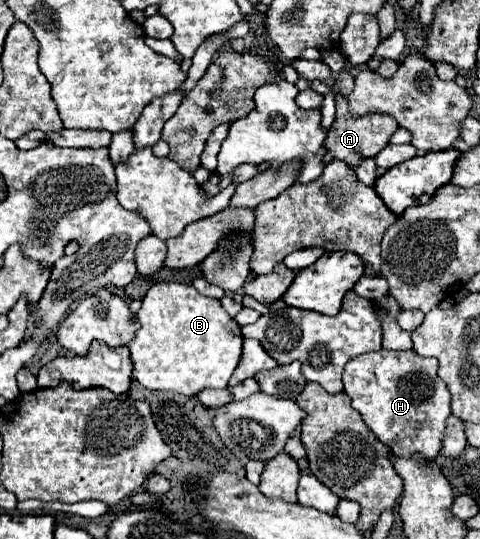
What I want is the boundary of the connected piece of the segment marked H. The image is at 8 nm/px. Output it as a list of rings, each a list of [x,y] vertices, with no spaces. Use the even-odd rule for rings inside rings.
[[[372,351],[354,357],[344,367],[344,391],[352,399],[352,407],[362,415],[374,435],[390,447],[396,457],[420,455],[432,463],[444,439],[446,419],[450,417],[450,393],[438,377],[438,361],[416,355],[414,351]]]

